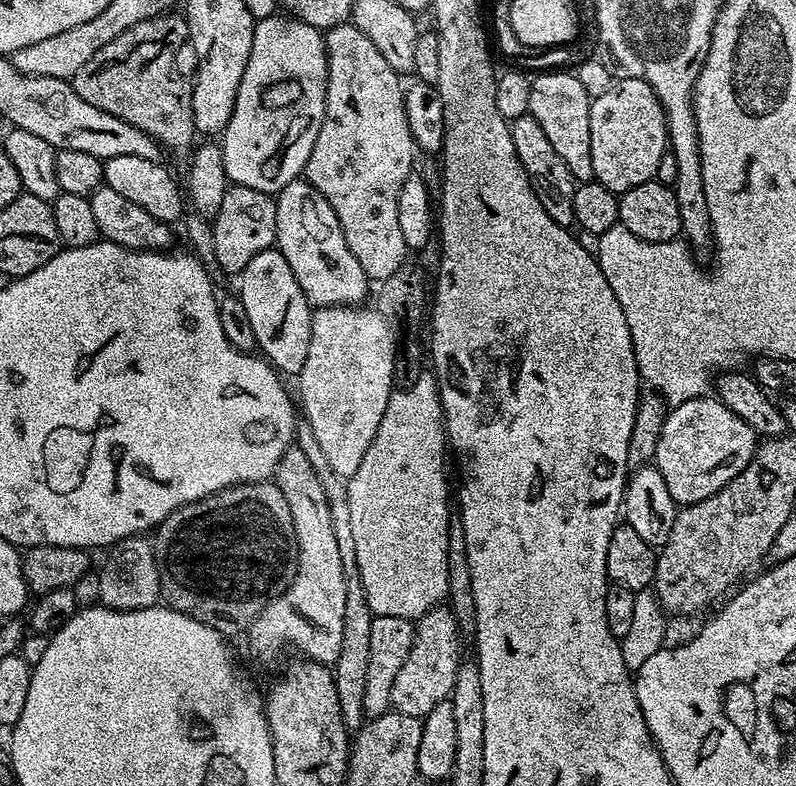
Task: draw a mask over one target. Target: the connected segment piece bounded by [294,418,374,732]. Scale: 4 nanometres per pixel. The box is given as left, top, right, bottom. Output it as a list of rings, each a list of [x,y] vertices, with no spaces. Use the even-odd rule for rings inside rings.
[[[299,419],[294,437],[295,447],[309,459],[310,466],[326,494],[327,508],[330,510],[331,526],[334,538],[337,539],[338,554],[341,555],[343,578],[346,580],[345,613],[343,615],[342,646],[336,656],[333,680],[338,690],[339,710],[343,716],[343,724],[350,732],[359,731],[366,722],[364,702],[366,692],[366,671],[370,658],[370,635],[373,626],[372,611],[366,602],[365,588],[362,586],[361,575],[358,574],[357,551],[354,543],[354,530],[351,529],[350,504],[347,481],[336,474],[330,467],[330,462],[323,456],[319,443],[315,441],[314,430],[305,419]]]

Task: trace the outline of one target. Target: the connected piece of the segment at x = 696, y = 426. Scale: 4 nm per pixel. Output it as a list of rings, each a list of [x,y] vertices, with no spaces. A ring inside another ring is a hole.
[[[705,394],[669,411],[658,438],[654,466],[666,481],[666,490],[670,490],[677,505],[683,506],[702,502],[702,498],[710,498],[710,494],[722,490],[730,478],[747,466],[757,447],[756,431],[715,395]]]

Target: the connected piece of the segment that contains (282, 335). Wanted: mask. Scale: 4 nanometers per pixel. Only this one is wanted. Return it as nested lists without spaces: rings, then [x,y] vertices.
[[[275,247],[267,248],[246,262],[246,266],[238,273],[238,280],[238,295],[242,306],[246,306],[246,318],[250,318],[256,347],[263,359],[285,377],[299,377],[310,346],[314,308],[309,304],[306,294],[302,294],[302,286],[298,286],[298,278],[294,278],[290,262],[286,262],[286,258],[282,258]]]

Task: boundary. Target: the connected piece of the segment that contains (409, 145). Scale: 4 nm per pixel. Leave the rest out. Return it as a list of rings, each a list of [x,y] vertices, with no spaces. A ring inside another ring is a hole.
[[[351,22],[336,24],[334,27],[327,29],[324,49],[328,52],[326,110],[324,111],[322,130],[318,130],[318,138],[314,138],[314,150],[310,150],[310,158],[306,162],[303,175],[309,184],[313,184],[324,195],[326,202],[330,202],[330,206],[340,223],[342,234],[346,238],[346,246],[350,246],[350,254],[354,254],[354,258],[358,258],[358,266],[362,266],[362,270],[368,275],[369,281],[379,282],[390,278],[390,274],[394,274],[394,270],[398,270],[398,266],[402,266],[406,262],[402,229],[398,227],[398,190],[402,190],[402,182],[406,182],[406,178],[413,175],[412,152],[414,153],[414,145],[410,134],[410,126],[406,122],[406,110],[404,109],[405,85],[400,84],[401,73],[395,72],[387,64],[386,58],[382,58],[382,54],[378,54],[378,46],[374,46],[374,42],[370,42],[370,38],[366,38],[366,34],[362,34],[362,30],[355,28]]]

